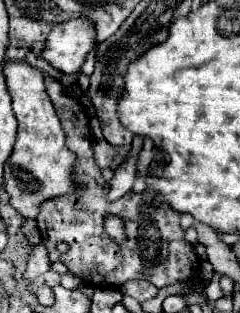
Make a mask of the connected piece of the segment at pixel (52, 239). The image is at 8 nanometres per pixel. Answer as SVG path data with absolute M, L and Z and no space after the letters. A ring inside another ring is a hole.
M44 74L44 80L46 80L46 90L62 120L62 128L66 132L66 146L76 154L76 180L82 184L82 192L76 192L74 196L52 198L40 206L36 222L42 234L42 242L48 250L50 262L62 260L72 274L76 274L80 280L88 284L92 282L92 284L120 286L128 280L142 278L158 288L164 288L180 280L198 282L196 270L200 266L196 250L192 244L184 240L184 230L180 228L178 212L172 208L168 208L166 212L164 208L154 206L154 202L148 200L146 194L136 194L136 192L128 192L124 198L108 202L106 192L110 188L104 182L98 164L94 162L94 150L92 150L94 140L90 138L88 114L80 110L78 100L64 94L64 86L60 80L48 74ZM106 214L116 214L126 222L126 234L128 234L126 244L118 246L106 236L106 232L102 230L102 218ZM58 242L66 242L70 246L68 254L64 256L52 254Z

